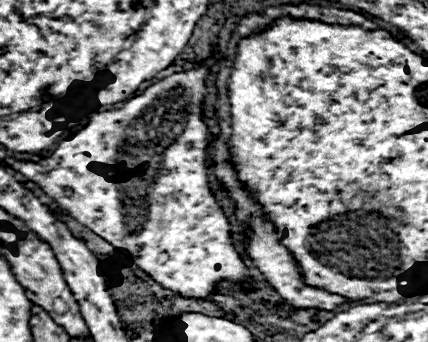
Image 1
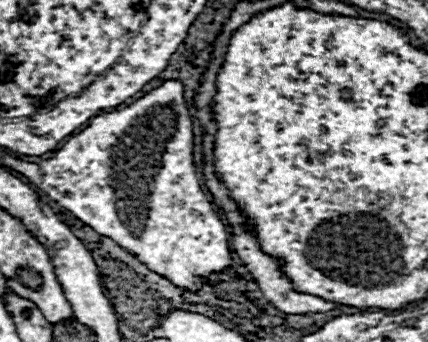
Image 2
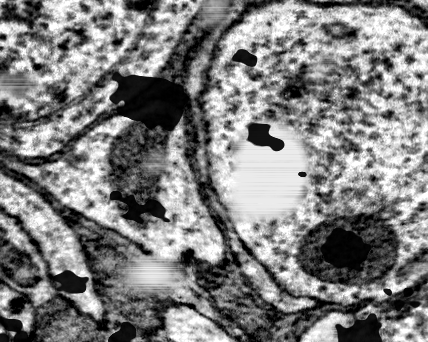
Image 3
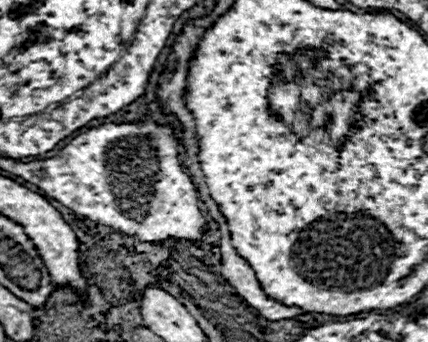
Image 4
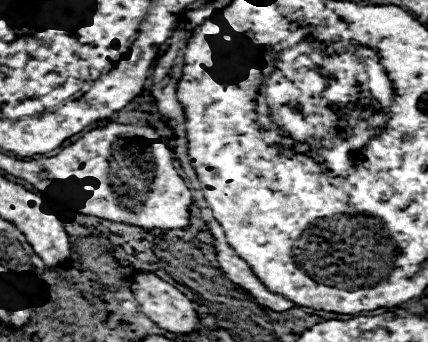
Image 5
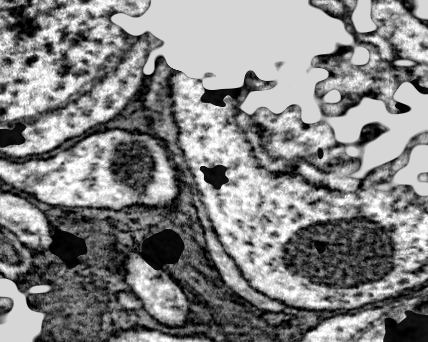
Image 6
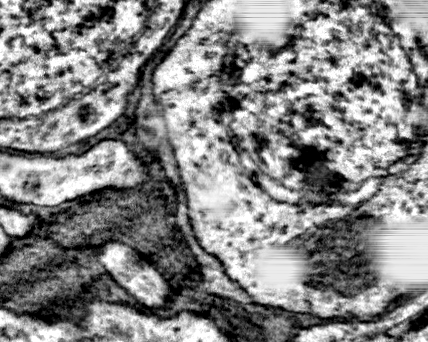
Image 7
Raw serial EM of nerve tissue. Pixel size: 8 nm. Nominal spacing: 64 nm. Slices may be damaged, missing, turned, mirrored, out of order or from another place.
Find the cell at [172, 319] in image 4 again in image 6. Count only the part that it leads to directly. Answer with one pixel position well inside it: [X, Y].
[163, 299]

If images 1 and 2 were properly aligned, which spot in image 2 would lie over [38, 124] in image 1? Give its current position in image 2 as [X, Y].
[41, 127]

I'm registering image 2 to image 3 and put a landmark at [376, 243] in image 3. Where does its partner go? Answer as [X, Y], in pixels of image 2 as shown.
[380, 244]

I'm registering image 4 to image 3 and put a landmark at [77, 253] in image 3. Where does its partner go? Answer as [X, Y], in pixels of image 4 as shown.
[79, 259]

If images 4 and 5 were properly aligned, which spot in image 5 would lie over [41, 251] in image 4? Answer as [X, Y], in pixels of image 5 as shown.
[39, 248]

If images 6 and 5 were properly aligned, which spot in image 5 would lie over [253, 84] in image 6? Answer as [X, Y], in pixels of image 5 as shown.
[257, 81]

